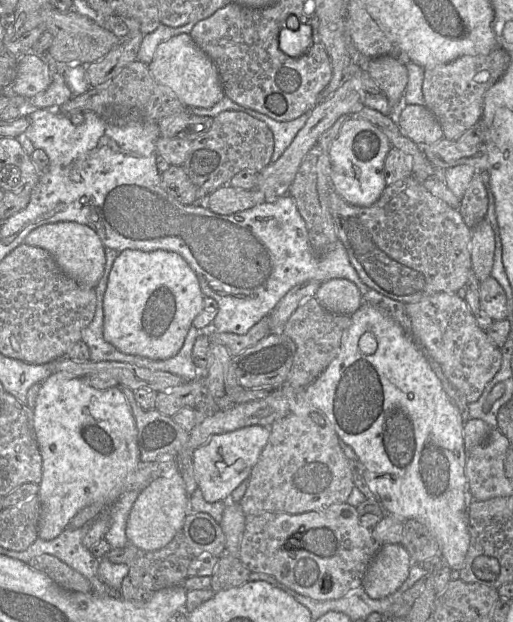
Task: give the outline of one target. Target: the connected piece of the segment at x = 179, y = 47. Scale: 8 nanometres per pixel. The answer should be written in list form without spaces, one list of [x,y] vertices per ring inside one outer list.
[[[179,34],[160,43],[148,68],[154,81],[173,92],[186,107],[211,108],[225,96],[216,64],[189,34]]]

